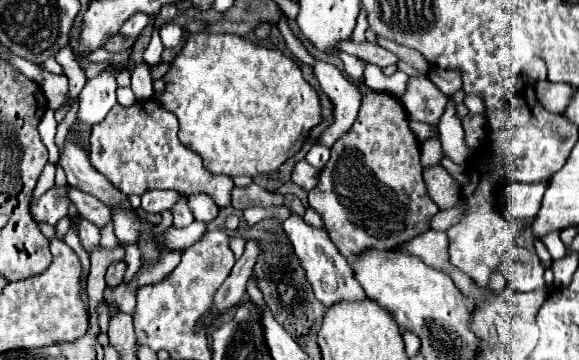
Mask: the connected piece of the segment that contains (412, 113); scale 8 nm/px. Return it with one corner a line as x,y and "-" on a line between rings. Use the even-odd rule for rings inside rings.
412,76
400,102
410,120
438,124
448,96
428,76

